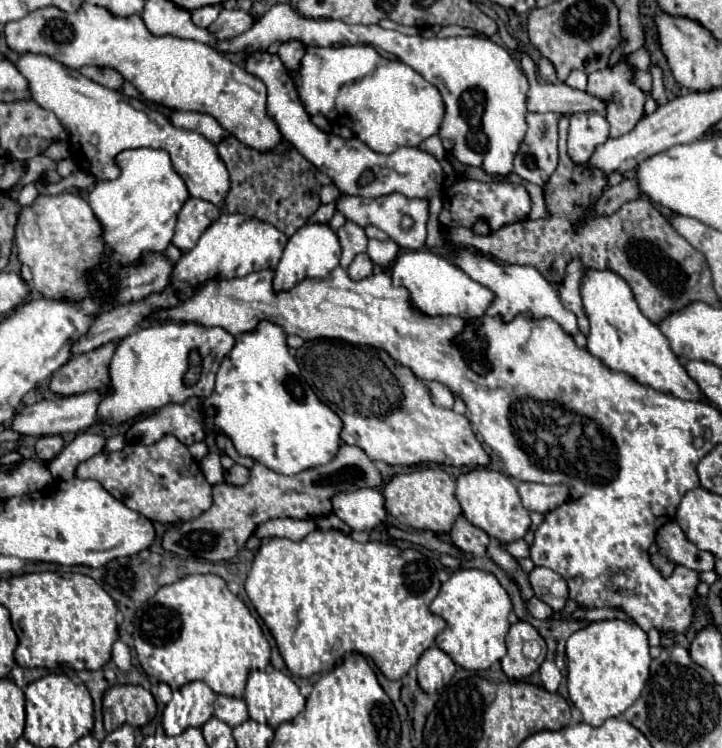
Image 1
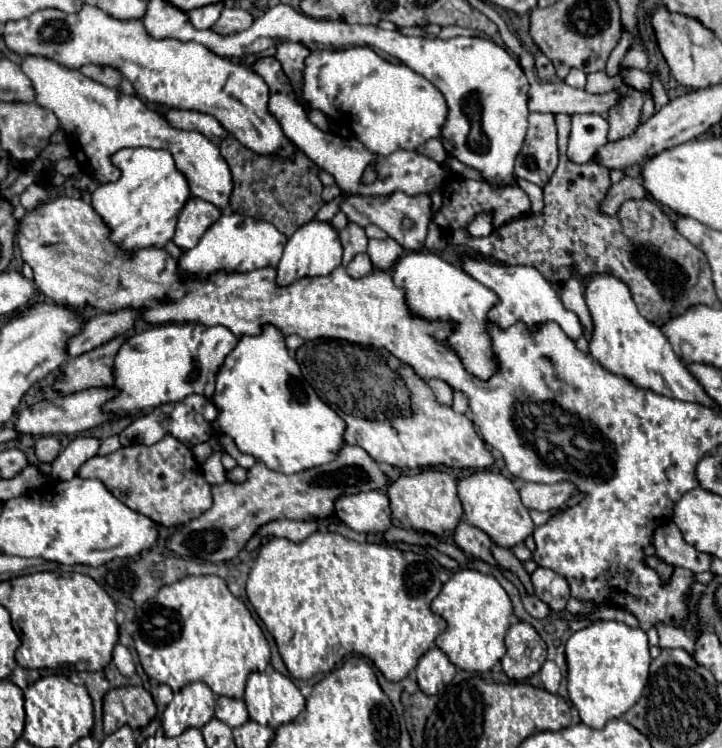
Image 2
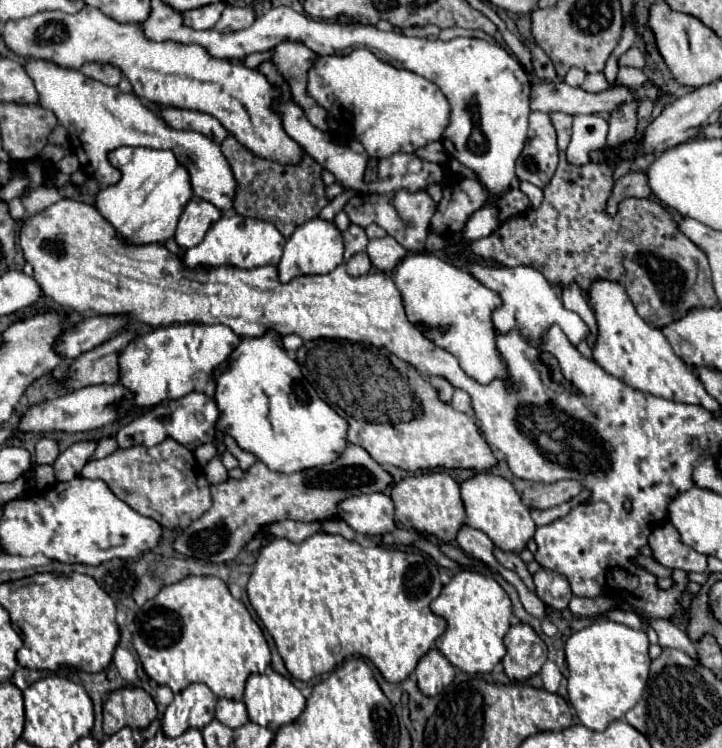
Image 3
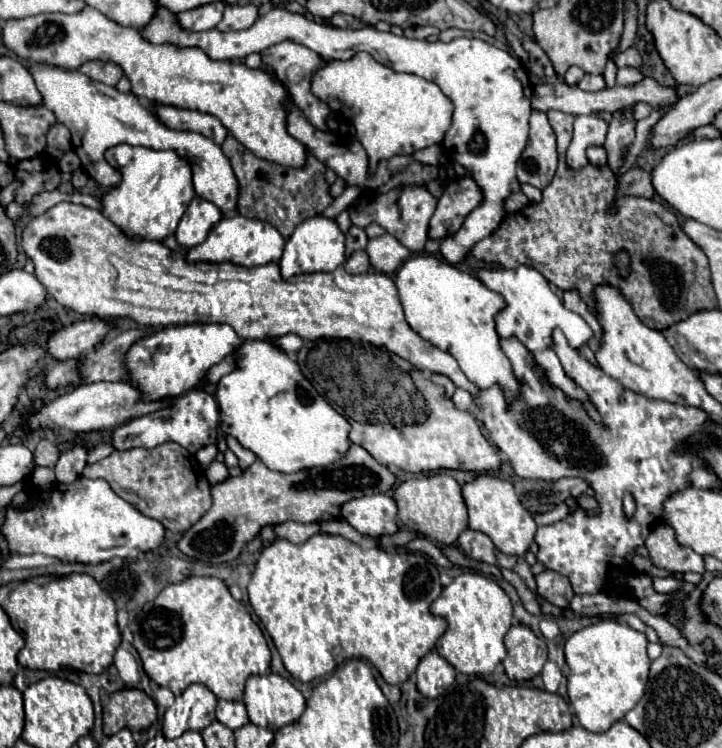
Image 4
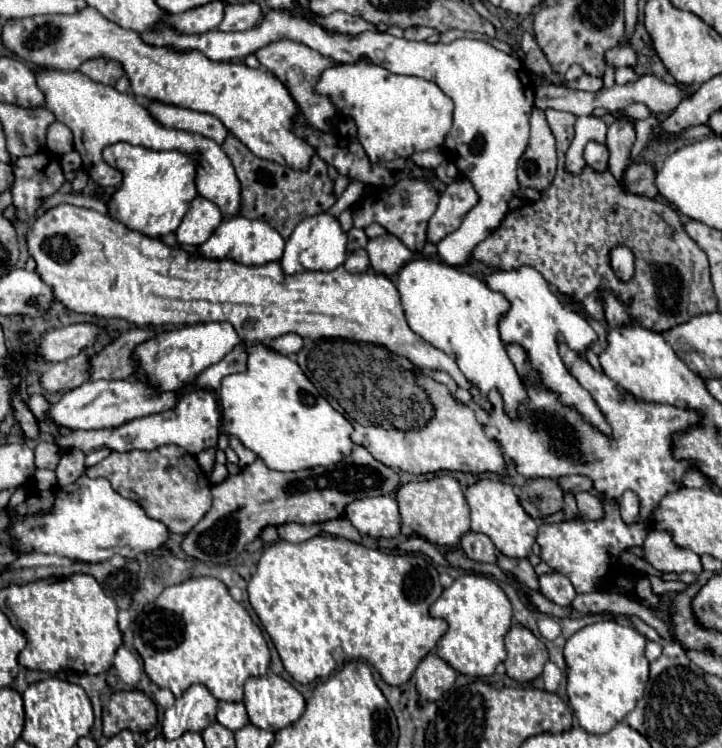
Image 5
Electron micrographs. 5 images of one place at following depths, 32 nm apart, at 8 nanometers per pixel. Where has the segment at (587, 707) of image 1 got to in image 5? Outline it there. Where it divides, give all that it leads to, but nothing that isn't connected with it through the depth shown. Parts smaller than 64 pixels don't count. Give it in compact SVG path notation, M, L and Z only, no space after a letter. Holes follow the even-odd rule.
M600 620L566 640L564 658L568 664L568 700L586 732L608 732L614 724L622 722L644 696L650 664L644 650L646 636L616 620Z

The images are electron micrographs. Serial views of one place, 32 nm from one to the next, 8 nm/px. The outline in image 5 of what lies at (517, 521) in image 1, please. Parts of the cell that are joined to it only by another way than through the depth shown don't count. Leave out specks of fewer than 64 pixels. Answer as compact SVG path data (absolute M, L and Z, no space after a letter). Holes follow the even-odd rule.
M482 478L470 486L466 486L464 496L468 500L470 506L470 528L472 532L482 532L486 534L494 546L510 558L526 558L532 552L532 544L536 540L536 532L538 526L536 522L528 516L528 512L524 512L524 508L520 506L514 488L502 480L490 480L490 478Z

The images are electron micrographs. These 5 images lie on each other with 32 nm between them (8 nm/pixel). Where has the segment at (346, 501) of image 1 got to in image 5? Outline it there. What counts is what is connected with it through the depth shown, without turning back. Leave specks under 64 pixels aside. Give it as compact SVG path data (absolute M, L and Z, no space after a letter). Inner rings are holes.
M374 496L354 500L346 506L344 516L352 526L372 538L394 538L400 534L400 516L398 504L392 496Z

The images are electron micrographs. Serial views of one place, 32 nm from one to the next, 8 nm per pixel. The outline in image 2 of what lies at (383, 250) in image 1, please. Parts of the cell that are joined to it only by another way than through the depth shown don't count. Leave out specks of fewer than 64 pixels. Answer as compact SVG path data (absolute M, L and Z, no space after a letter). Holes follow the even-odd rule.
M386 238L386 240L370 240L368 242L368 256L374 266L380 270L390 270L392 264L404 254L404 248L396 244L396 240Z

